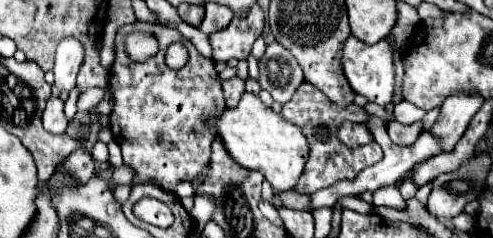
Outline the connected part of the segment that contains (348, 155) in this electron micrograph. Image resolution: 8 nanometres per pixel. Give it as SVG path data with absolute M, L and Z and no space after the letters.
M304 82L298 88L298 92L292 96L292 100L286 106L282 106L282 116L286 116L286 120L290 120L294 126L298 126L304 132L308 146L310 146L310 156L308 156L304 174L300 176L298 184L294 186L294 190L300 194L312 194L320 188L328 188L330 184L336 184L342 180L354 180L354 176L362 168L382 160L382 148L376 142L360 146L360 148L346 148L346 144L342 144L338 140L340 124L342 122L358 122L358 120L362 122L366 118L366 112L356 104L350 104L346 108L334 106L332 102L324 100L322 92L308 82Z

